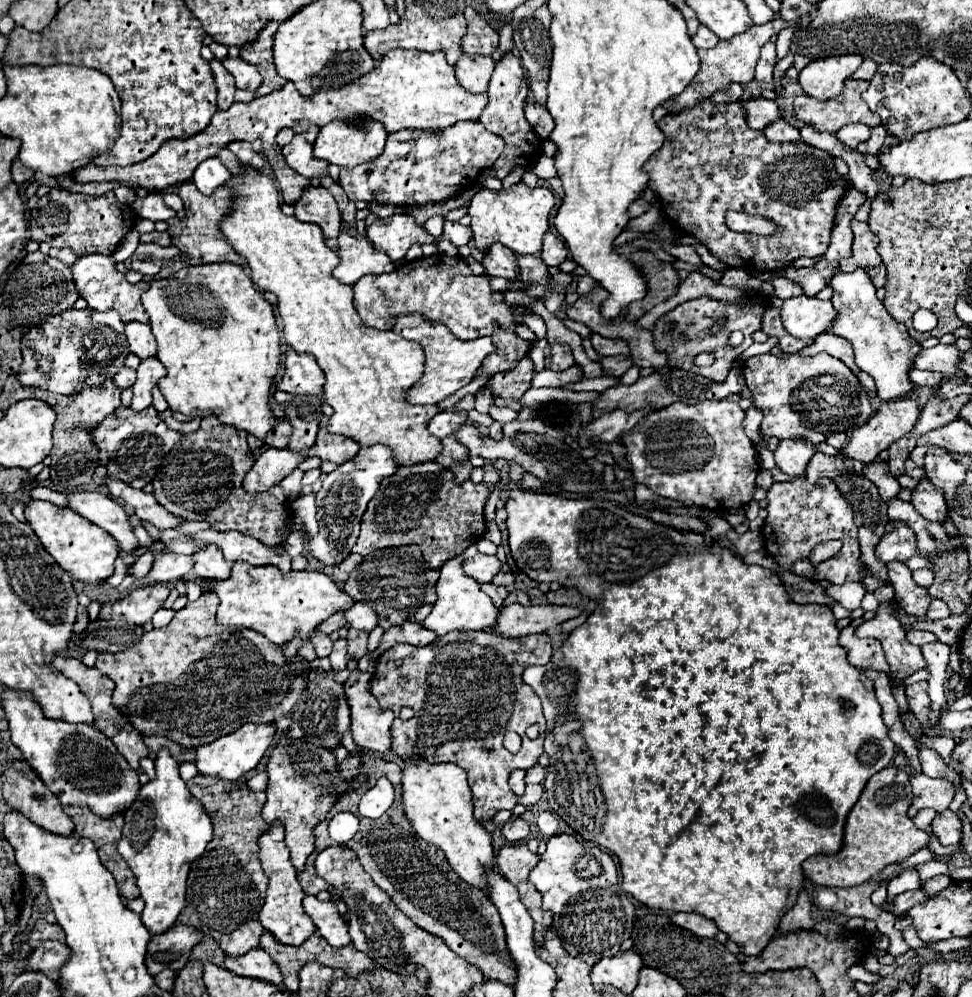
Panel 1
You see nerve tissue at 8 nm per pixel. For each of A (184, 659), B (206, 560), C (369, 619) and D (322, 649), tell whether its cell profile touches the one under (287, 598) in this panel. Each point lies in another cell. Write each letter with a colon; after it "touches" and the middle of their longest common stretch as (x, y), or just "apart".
A: touches (239, 625)
B: touches (225, 578)
C: touches (350, 607)
D: touches (313, 644)

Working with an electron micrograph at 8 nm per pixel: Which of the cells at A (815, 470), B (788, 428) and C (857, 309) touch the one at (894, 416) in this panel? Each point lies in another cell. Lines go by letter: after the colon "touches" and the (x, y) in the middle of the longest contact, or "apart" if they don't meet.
A: touches (849, 458)
B: touches (863, 424)
C: touches (897, 398)

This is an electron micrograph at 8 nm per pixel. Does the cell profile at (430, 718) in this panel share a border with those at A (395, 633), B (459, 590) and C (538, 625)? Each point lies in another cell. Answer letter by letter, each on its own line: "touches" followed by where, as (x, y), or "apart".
A: touches (408, 644)
B: touches (465, 630)
C: touches (518, 636)

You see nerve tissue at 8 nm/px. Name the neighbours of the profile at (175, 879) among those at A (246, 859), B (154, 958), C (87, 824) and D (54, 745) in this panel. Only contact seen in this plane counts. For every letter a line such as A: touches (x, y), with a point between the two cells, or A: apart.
A: touches (204, 849)
B: touches (166, 931)
C: touches (124, 858)
D: touches (134, 800)

